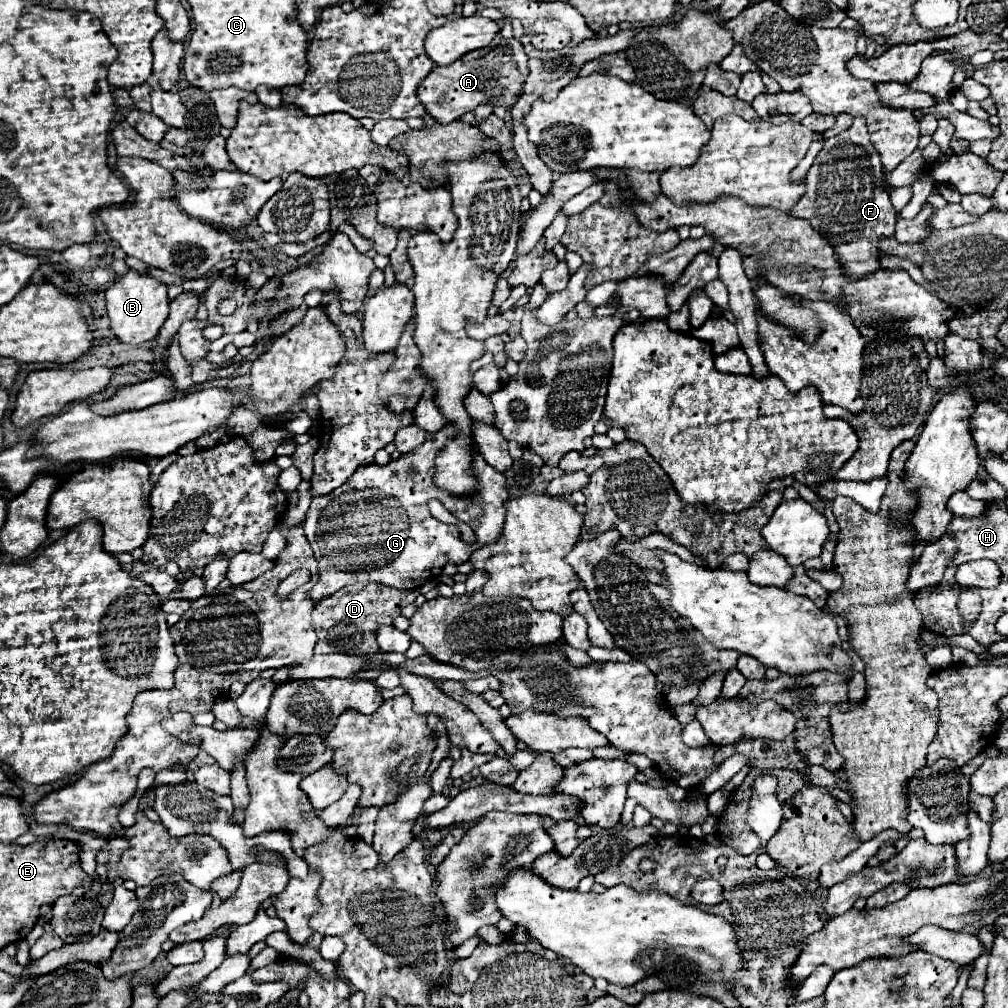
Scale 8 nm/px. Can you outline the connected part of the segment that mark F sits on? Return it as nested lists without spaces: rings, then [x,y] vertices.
[[[857,116],[853,126],[843,130],[841,134],[823,140],[823,148],[817,154],[813,166],[809,168],[803,184],[805,184],[805,194],[801,196],[801,200],[793,206],[793,210],[789,214],[809,220],[811,226],[835,246],[839,262],[843,264],[845,272],[851,278],[861,278],[861,276],[877,270],[879,268],[879,262],[877,262],[879,236],[893,236],[895,234],[897,212],[895,212],[895,208],[889,200],[889,194],[885,190],[885,172],[883,172],[877,150],[869,142],[867,124],[865,124],[863,116]]]

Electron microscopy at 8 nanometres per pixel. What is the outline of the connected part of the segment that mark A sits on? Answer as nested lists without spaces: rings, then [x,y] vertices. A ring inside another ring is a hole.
[[[503,38],[499,46],[487,46],[481,50],[467,52],[465,56],[451,62],[449,66],[435,66],[429,72],[429,76],[419,84],[417,98],[425,106],[427,114],[441,124],[449,124],[461,118],[465,112],[475,110],[483,102],[511,108],[517,102],[517,98],[523,94],[523,84],[529,74],[527,60],[529,58],[519,40]],[[485,50],[497,50],[497,60],[495,60],[497,62],[495,66],[499,68],[499,72],[495,72],[497,82],[493,82],[493,66],[487,66],[485,62]]]

